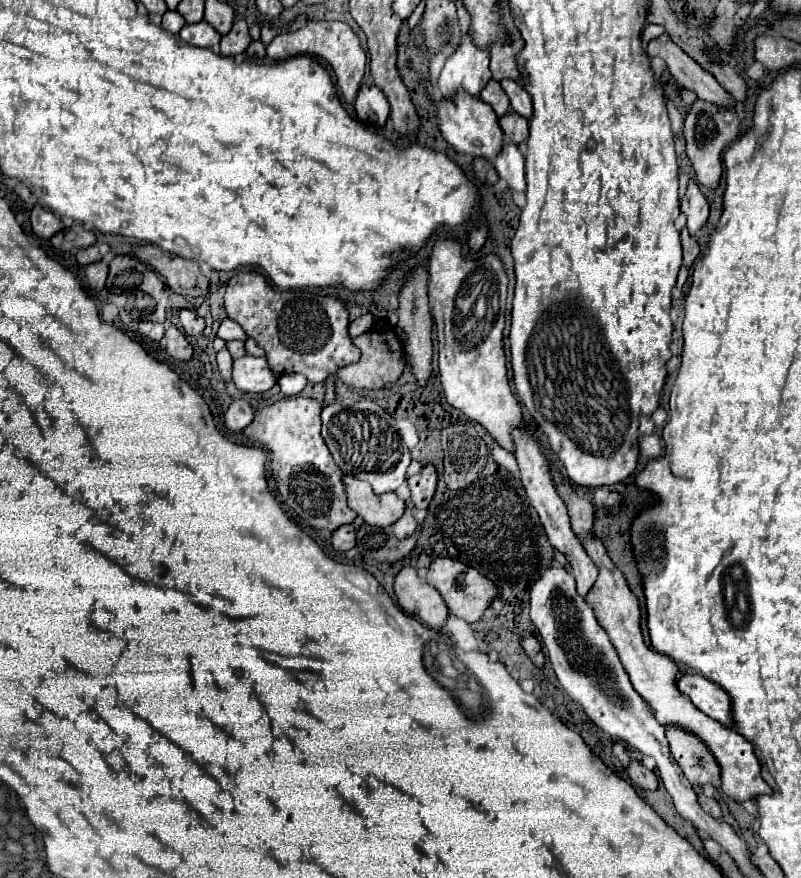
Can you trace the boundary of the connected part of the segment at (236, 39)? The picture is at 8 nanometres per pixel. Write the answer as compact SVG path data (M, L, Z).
M236 21L230 29L228 35L222 37L220 41L220 53L224 57L232 57L232 55L238 55L238 53L244 53L246 47L250 45L250 33L248 33L248 25L246 21Z

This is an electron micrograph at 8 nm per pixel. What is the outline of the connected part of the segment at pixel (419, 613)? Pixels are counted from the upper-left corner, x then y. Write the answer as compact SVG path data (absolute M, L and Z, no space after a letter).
M404 567L394 581L394 593L398 597L400 607L416 617L418 621L424 621L432 629L442 629L448 619L448 607L444 599L438 595L434 587L424 583L414 567Z

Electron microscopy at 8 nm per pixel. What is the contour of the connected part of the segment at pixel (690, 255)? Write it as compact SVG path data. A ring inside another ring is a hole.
M686 229L680 233L680 239L682 239L682 249L684 249L684 263L682 263L682 267L680 267L680 275L678 275L678 283L676 283L678 291L684 287L684 283L686 283L686 279L688 279L688 273L690 273L690 267L692 267L694 259L696 259L698 253L700 253L696 239L690 237Z

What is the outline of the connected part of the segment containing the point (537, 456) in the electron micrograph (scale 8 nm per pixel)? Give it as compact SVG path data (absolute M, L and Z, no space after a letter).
M530 429L526 431L514 431L514 455L516 455L516 461L518 461L518 467L520 467L520 473L522 473L522 483L524 483L524 489L526 489L526 495L530 499L530 505L536 509L538 517L540 517L540 523L544 527L544 533L548 537L548 541L566 555L566 559L570 561L572 565L572 571L574 571L574 577L576 577L576 587L578 587L578 593L582 597L588 595L590 587L594 587L594 581L598 577L598 565L586 555L586 549L582 547L582 541L578 539L578 535L574 533L574 529L570 527L570 515L566 511L566 505L562 503L562 497L558 495L556 487L554 487L554 479L550 475L550 465L548 465L548 459L544 457L542 449L540 449L540 443L538 439L532 435Z

